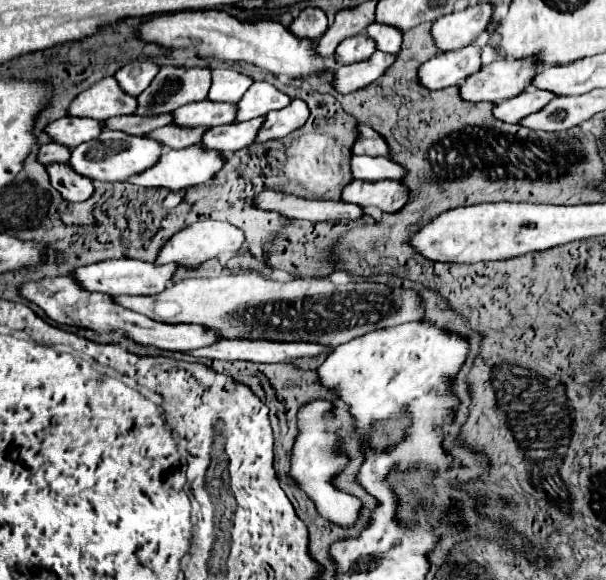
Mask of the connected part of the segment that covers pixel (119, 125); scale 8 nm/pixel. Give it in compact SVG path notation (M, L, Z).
M171 113L161 115L161 117L135 117L135 115L123 115L123 117L113 117L103 123L103 129L111 131L123 131L127 135L147 135L153 129L159 129L163 125L171 123Z

